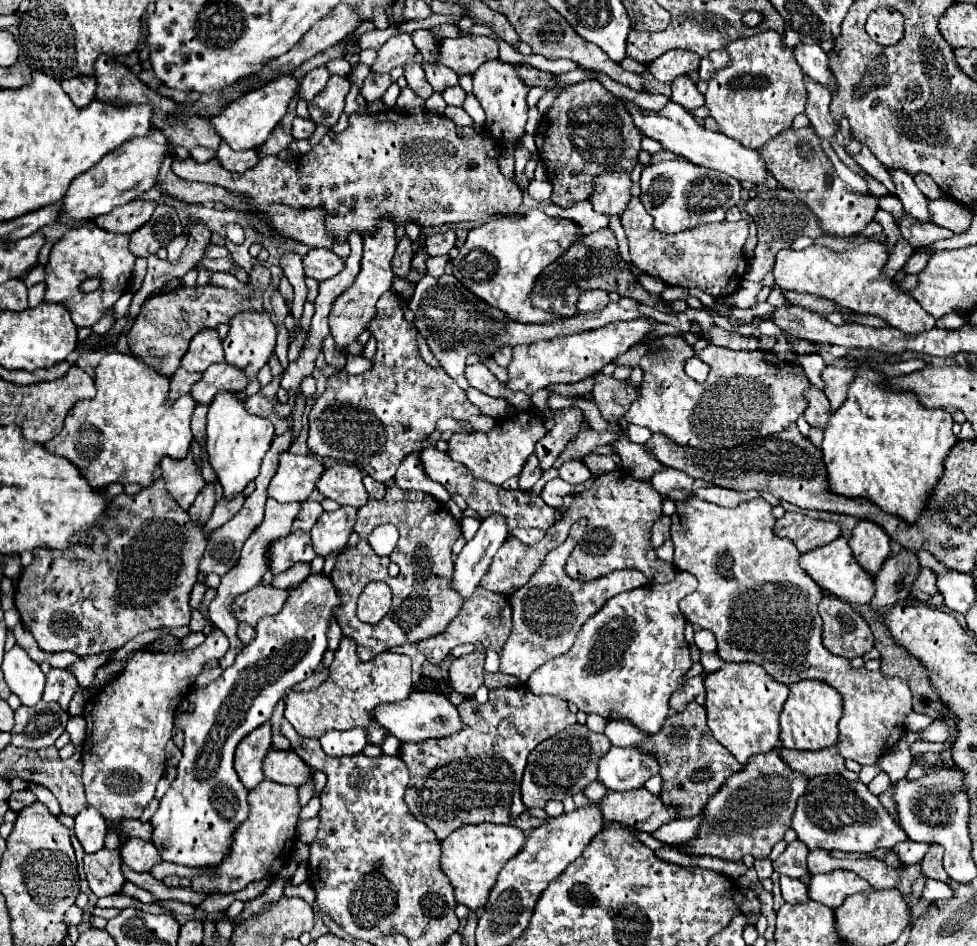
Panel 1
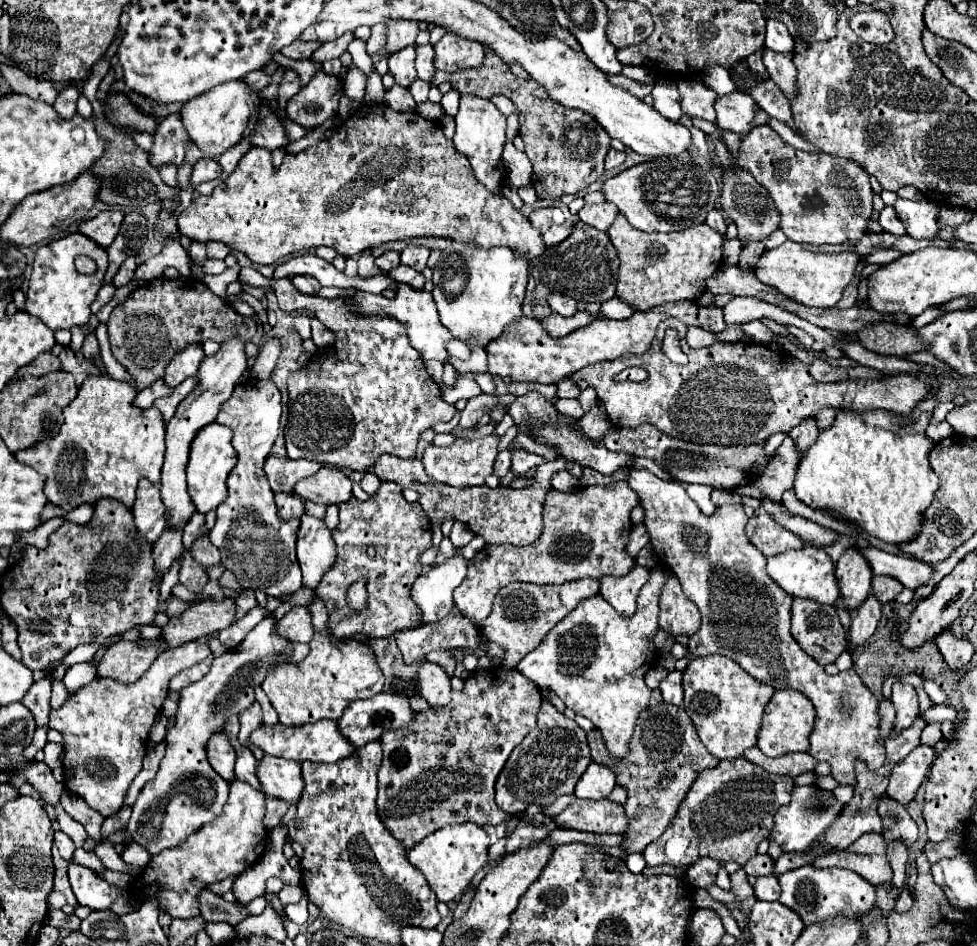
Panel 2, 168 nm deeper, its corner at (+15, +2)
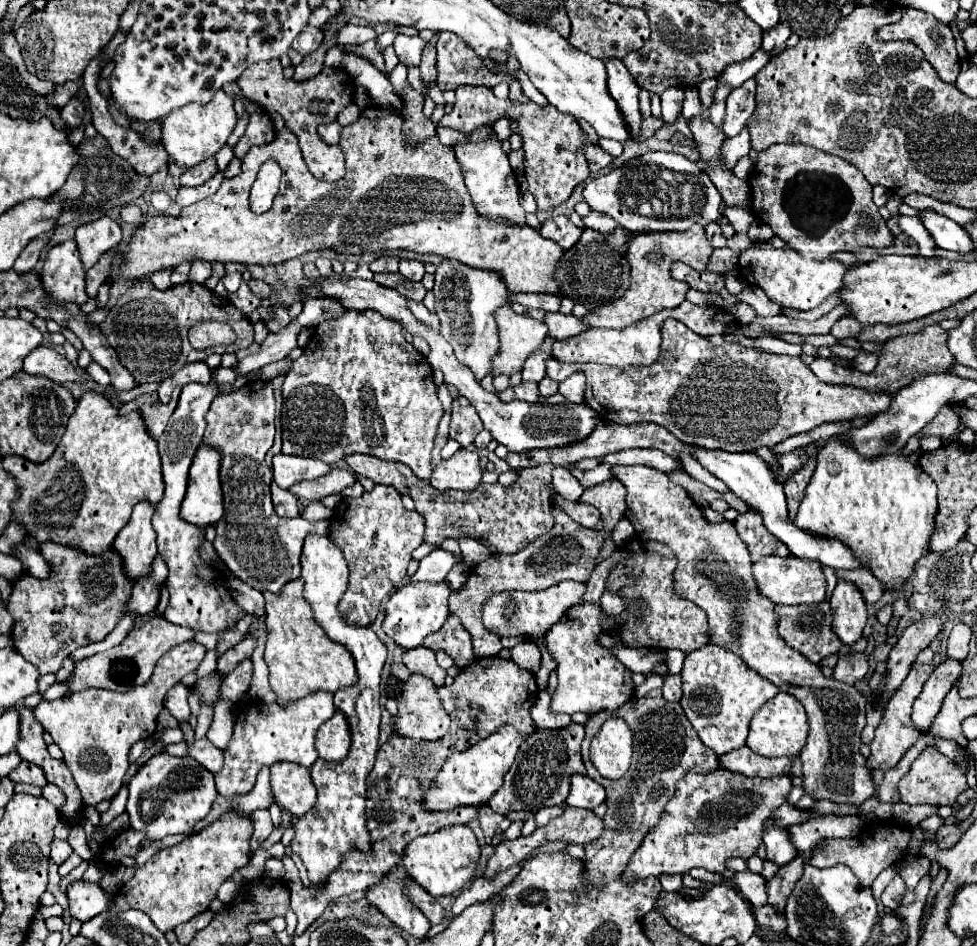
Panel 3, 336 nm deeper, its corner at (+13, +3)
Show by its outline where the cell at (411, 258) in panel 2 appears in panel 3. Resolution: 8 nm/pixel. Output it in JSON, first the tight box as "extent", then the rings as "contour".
{"extent":[399,258,425,282],"contour":[[[403,258],[401,266],[399,266],[399,272],[407,280],[411,280],[411,282],[421,282],[421,278],[425,274],[425,264],[419,262],[419,260],[407,260],[407,258]]]}

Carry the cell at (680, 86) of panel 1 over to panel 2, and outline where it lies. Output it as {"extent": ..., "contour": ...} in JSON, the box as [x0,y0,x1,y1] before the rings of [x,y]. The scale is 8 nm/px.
{"extent":[653,78,681,123],"contour":[[[662,78],[656,83],[653,87],[653,107],[669,121],[677,123],[681,119],[681,95],[677,83],[669,78]]]}

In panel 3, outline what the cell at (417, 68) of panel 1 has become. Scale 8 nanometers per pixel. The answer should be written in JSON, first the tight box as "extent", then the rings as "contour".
{"extent":[393,34,425,68],"contour":[[[397,34],[395,42],[393,42],[393,48],[399,56],[399,62],[405,64],[407,68],[421,64],[423,46],[425,46],[425,40],[421,40],[419,36],[405,36],[405,34]]]}

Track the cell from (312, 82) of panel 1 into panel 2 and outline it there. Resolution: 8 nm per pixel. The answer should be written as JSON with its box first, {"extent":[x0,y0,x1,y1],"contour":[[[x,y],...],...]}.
{"extent":[311,31,353,63],"contour":[[[347,31],[347,33],[343,33],[341,37],[337,37],[335,41],[323,43],[323,45],[313,53],[311,59],[319,61],[319,63],[323,63],[323,61],[327,61],[327,59],[335,59],[335,57],[339,57],[343,51],[347,51],[347,45],[349,45],[351,41],[353,41],[353,33]]]}

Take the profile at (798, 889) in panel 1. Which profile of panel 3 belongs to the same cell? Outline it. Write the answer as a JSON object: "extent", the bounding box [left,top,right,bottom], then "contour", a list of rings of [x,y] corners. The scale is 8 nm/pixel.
{"extent":[733,872,767,908],"contour":[[[737,872],[733,882],[735,882],[735,888],[755,908],[767,904],[767,880],[761,874],[755,874],[755,872]]]}

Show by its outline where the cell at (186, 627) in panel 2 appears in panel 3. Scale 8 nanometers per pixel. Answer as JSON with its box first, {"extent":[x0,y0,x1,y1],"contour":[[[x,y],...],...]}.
{"extent":[71,616,195,692],"contour":[[[157,616],[141,628],[133,628],[119,646],[115,646],[107,652],[89,656],[85,660],[79,660],[75,664],[75,670],[73,670],[71,692],[79,692],[79,690],[85,690],[85,688],[91,688],[91,686],[109,688],[109,690],[117,690],[117,692],[127,692],[133,686],[145,684],[151,678],[155,662],[161,658],[161,654],[165,654],[173,646],[179,646],[179,644],[189,642],[193,638],[195,638],[195,632],[189,626],[175,626],[175,624],[167,622],[165,618]]]}

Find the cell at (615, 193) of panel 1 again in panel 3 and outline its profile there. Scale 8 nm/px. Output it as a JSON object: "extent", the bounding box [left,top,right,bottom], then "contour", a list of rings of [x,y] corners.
{"extent":[583,210,617,232],"contour":[[[591,210],[585,218],[583,218],[585,226],[597,232],[611,232],[617,228],[617,222],[613,218],[607,218],[605,214],[595,214],[595,210]]]}

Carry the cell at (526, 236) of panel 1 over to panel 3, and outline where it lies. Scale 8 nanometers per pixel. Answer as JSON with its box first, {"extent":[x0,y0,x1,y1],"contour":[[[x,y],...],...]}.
{"extent":[433,260,511,380],"contour":[[[443,260],[437,266],[433,292],[437,300],[435,312],[441,320],[441,334],[451,342],[457,360],[467,364],[477,380],[481,380],[491,372],[491,356],[499,350],[499,332],[493,314],[509,304],[511,292],[507,292],[503,278],[495,276],[493,270],[473,270],[455,260]]]}

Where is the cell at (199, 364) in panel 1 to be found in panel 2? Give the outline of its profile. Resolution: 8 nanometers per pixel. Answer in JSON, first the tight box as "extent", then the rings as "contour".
{"extent":[165,347,203,389],"contour":[[[189,347],[189,351],[181,351],[181,355],[177,355],[177,359],[173,359],[173,363],[169,363],[167,371],[165,371],[165,383],[169,389],[175,389],[183,379],[193,377],[197,373],[199,363],[203,361],[203,349],[201,347]]]}

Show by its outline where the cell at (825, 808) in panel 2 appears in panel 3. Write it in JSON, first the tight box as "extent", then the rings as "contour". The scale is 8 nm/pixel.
{"extent":[763,822,797,866],"contour":[[[775,822],[767,824],[763,832],[763,844],[767,848],[767,860],[773,860],[777,866],[783,866],[797,856],[797,848],[791,840],[791,832],[787,828],[777,826]]]}

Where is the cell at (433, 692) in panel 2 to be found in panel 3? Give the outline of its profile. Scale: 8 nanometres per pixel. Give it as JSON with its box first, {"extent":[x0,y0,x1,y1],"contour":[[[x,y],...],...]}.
{"extent":[393,674,449,740],"contour":[[[411,674],[411,678],[407,680],[405,688],[403,688],[403,696],[399,702],[399,714],[393,718],[393,726],[399,730],[399,734],[403,736],[411,736],[411,738],[421,738],[421,740],[439,740],[447,734],[449,730],[449,714],[445,712],[441,698],[437,694],[437,686],[433,684],[433,680],[429,680],[427,676],[421,674]]]}

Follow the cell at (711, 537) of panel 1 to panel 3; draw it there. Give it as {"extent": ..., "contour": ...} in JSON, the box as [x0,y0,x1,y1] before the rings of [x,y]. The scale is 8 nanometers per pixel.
{"extent":[613,466,875,806],"contour":[[[613,466],[613,478],[625,484],[627,488],[627,518],[635,526],[637,534],[643,540],[655,540],[669,546],[679,564],[675,568],[675,592],[681,598],[695,602],[701,610],[705,610],[709,618],[709,642],[731,650],[737,654],[751,670],[773,682],[779,690],[793,694],[807,712],[809,718],[809,738],[805,748],[801,750],[799,758],[803,762],[803,788],[813,798],[827,798],[837,804],[855,804],[861,806],[867,798],[873,796],[875,786],[871,780],[871,768],[867,760],[861,756],[861,730],[865,728],[865,696],[851,684],[839,682],[835,678],[825,678],[821,668],[813,662],[807,662],[803,654],[795,648],[789,648],[777,632],[777,618],[775,618],[775,602],[763,598],[759,588],[755,586],[755,576],[751,574],[753,562],[747,550],[747,544],[739,538],[735,524],[723,520],[719,524],[711,524],[703,518],[697,504],[693,504],[691,496],[677,484],[673,484],[667,474],[659,474],[647,466]]]}

